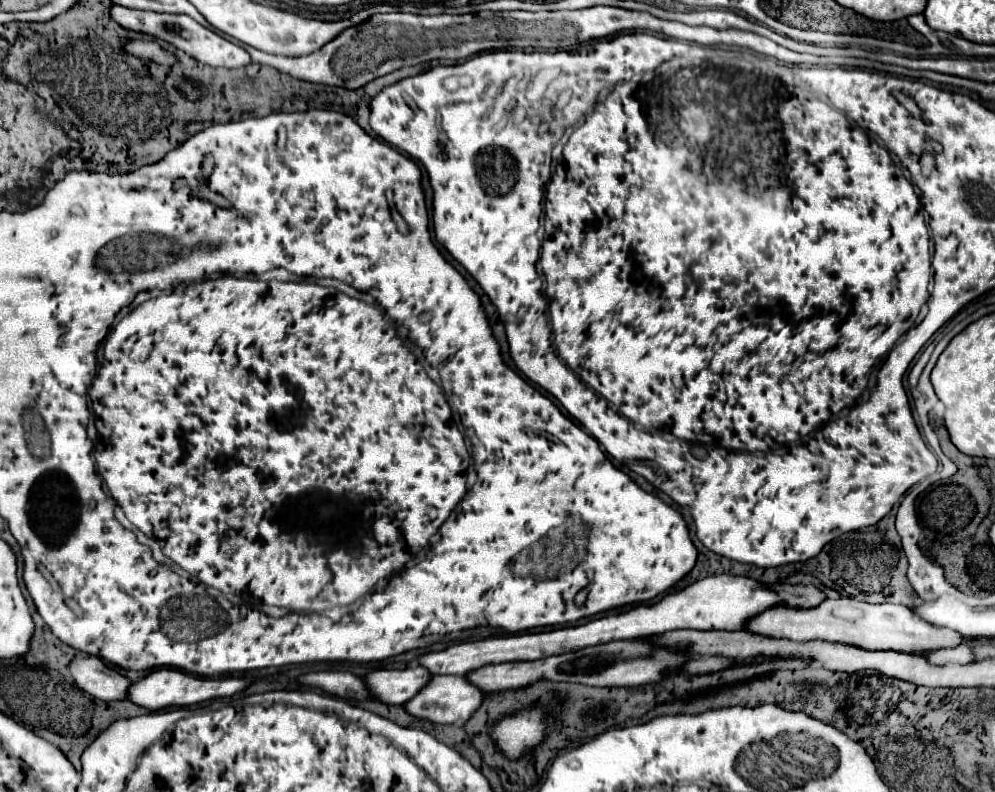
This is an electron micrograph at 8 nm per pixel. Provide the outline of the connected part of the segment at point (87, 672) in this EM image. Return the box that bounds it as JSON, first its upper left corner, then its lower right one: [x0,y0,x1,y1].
[70,656,132,702]

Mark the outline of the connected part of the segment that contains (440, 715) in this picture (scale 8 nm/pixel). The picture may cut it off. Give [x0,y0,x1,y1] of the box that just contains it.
[406,676,484,724]

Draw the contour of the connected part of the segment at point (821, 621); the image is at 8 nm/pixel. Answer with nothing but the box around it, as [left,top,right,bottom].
[744,598,964,652]

